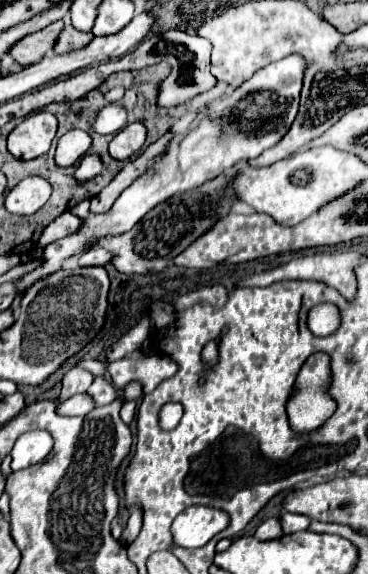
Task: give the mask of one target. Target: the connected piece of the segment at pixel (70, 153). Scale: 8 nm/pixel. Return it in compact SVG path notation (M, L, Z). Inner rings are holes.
M79 134L79 136L63 135L58 142L55 152L55 162L61 167L71 167L79 161L92 144L90 136Z

